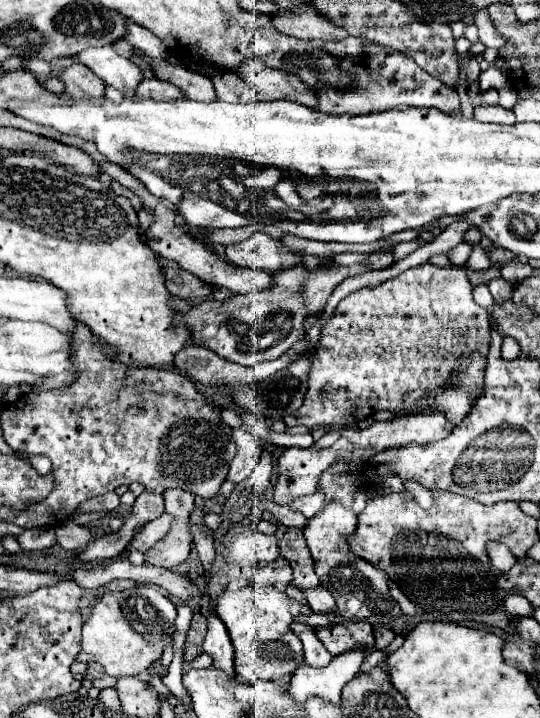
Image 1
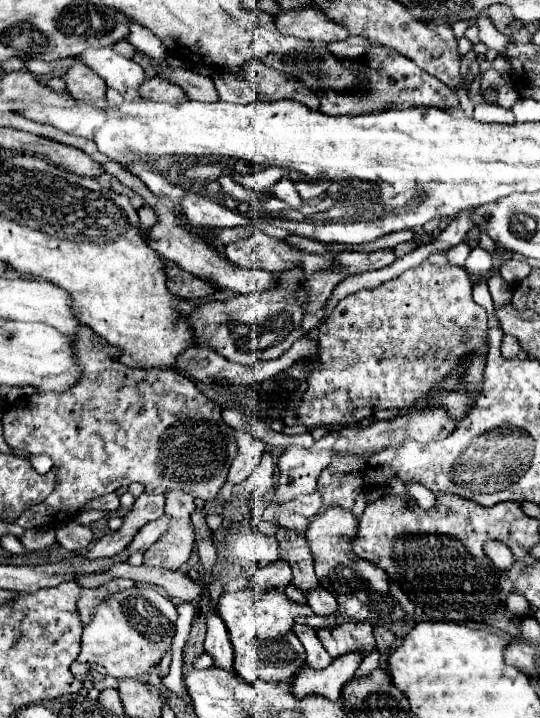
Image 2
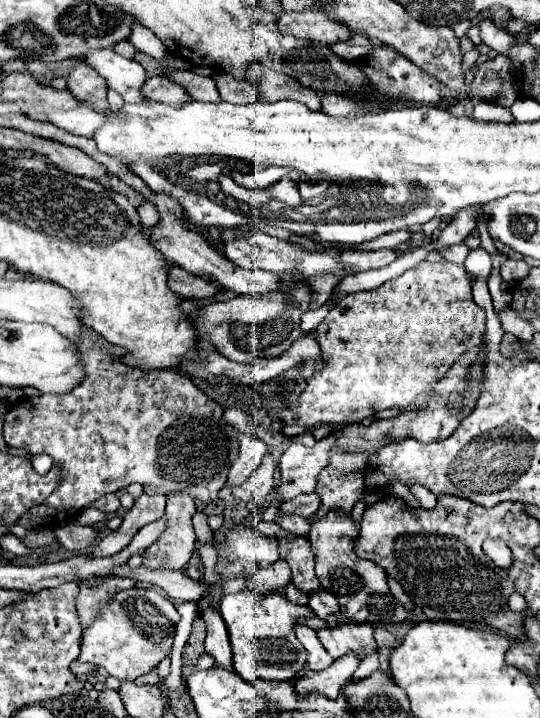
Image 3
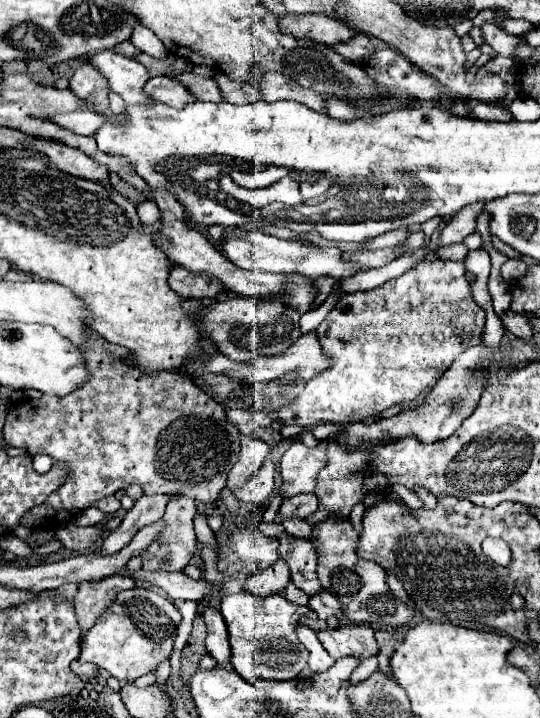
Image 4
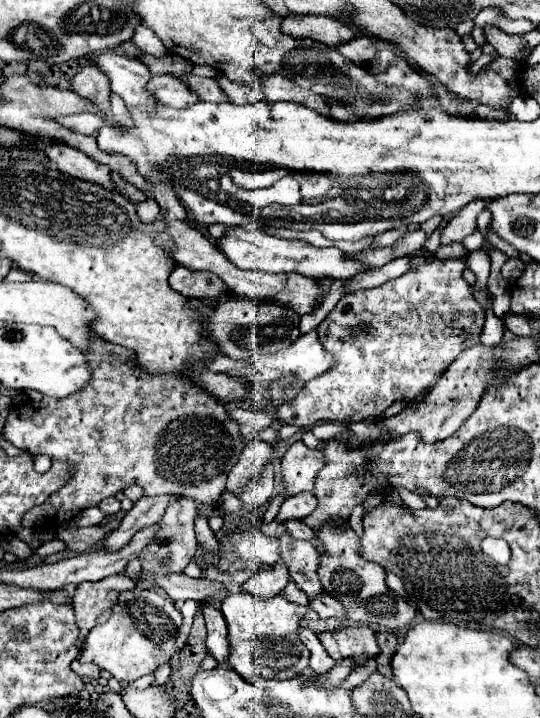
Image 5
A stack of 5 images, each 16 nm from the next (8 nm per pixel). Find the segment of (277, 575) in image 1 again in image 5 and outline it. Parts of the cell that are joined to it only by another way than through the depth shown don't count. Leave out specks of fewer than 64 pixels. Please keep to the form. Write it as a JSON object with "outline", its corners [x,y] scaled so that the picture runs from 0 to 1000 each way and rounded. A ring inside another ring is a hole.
{"outline":[[[515,783],[504,794],[489,794],[481,799],[474,799],[470,805],[463,805],[448,822],[470,827],[470,830],[481,830],[481,833],[504,833],[511,827],[519,827],[526,819],[530,819],[530,811],[533,811],[533,794],[522,783]]]}

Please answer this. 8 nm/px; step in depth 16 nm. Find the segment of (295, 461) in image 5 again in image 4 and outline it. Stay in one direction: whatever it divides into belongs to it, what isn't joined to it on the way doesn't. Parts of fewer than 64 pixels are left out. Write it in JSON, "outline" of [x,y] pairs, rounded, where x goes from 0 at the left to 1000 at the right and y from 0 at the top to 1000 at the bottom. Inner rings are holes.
{"outline":[[[544,616],[519,641],[526,694],[578,685],[585,663],[593,652],[600,652],[600,641],[600,618],[567,624],[559,616]]]}

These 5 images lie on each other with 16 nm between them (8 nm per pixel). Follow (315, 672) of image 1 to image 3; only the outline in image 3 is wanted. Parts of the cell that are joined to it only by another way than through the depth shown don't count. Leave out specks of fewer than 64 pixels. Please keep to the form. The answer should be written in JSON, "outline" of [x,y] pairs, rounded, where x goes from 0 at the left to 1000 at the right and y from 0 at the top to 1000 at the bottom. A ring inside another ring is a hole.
{"outline":[[[633,914],[600,936],[567,936],[567,939],[552,942],[548,961],[552,964],[589,961],[611,972],[622,972],[630,955],[648,947],[648,942],[663,930],[663,925],[667,925],[663,914]]]}

